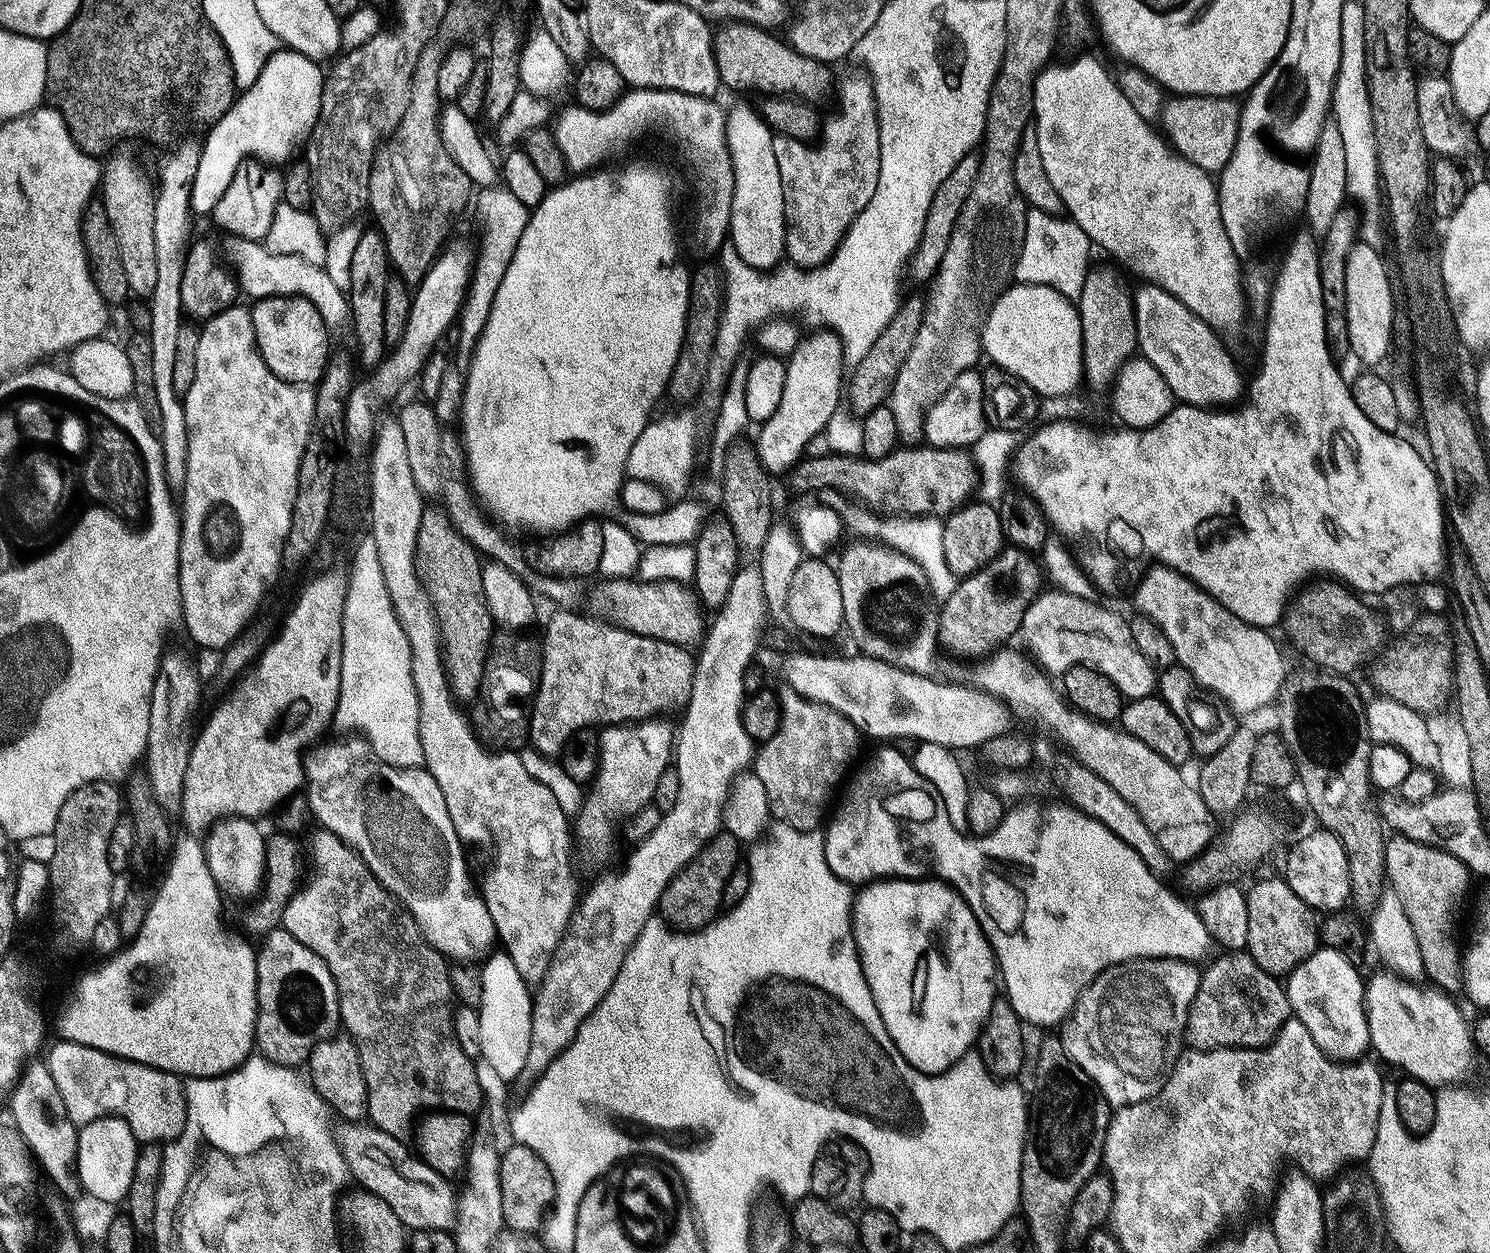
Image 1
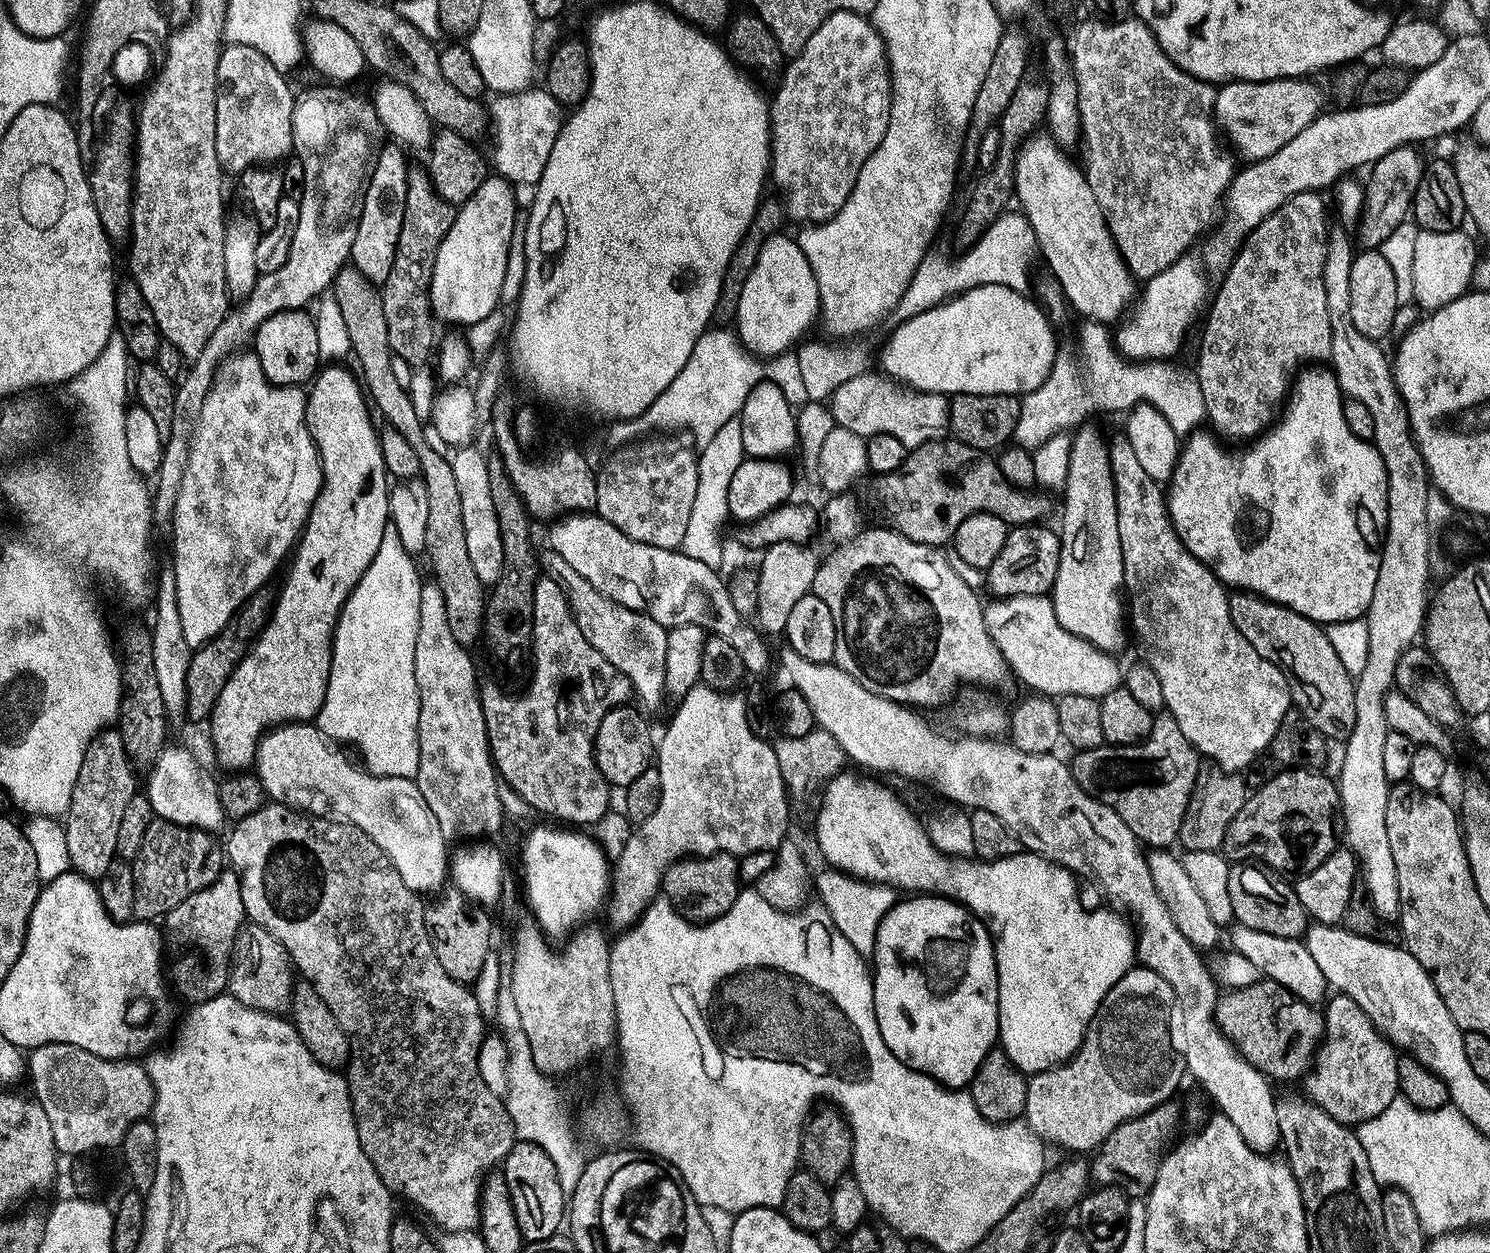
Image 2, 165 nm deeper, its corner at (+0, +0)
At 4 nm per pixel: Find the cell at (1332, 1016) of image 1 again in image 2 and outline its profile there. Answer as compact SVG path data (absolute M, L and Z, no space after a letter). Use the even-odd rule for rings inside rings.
M1233 923L1230 930L1232 933L1229 936L1227 933L1226 940L1232 943L1229 944L1231 951L1242 954L1242 958L1246 958L1246 962L1250 962L1261 977L1278 982L1307 1004L1316 1004L1320 999L1325 999L1324 991L1329 991L1330 988L1328 979L1318 968L1318 962L1314 962L1303 939L1294 936L1282 938L1278 934L1266 934L1266 930L1250 930L1250 926L1238 923Z

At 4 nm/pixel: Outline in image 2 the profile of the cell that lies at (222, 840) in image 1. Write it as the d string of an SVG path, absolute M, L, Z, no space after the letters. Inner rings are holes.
M161 747L148 774L146 795L157 817L211 834L216 832L215 828L220 823L225 823L223 806L219 802L217 777L212 777L186 749Z

